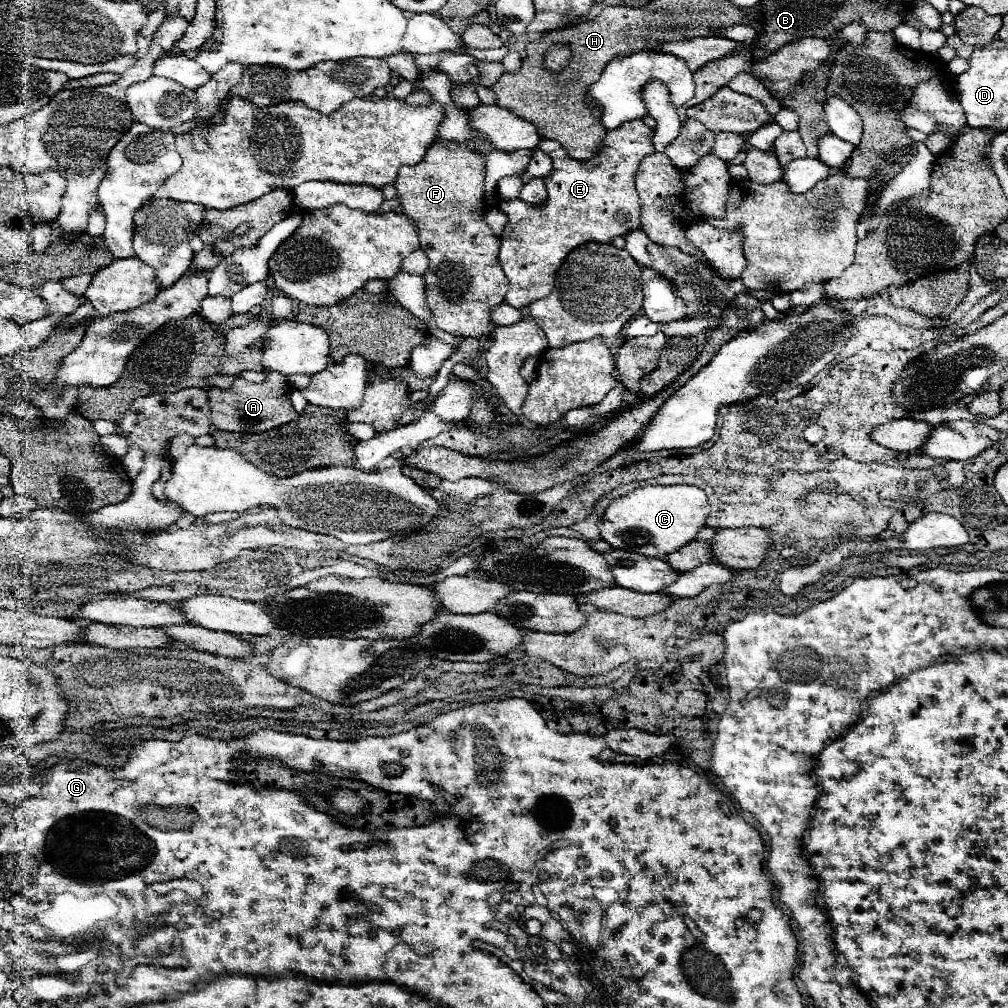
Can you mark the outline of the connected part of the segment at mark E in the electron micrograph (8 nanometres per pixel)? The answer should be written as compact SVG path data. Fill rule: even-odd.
M641 119L627 121L619 129L607 131L603 139L603 151L589 161L571 159L557 141L543 139L539 143L541 151L553 159L553 171L545 177L549 193L545 207L537 209L519 199L511 199L501 201L499 207L491 207L485 213L485 221L493 233L497 237L503 233L499 263L509 279L505 301L511 307L523 309L529 303L549 295L559 265L575 247L589 241L611 243L613 237L623 237L639 229L641 199L635 191L635 171L641 159L653 153L651 137L653 129L649 129Z

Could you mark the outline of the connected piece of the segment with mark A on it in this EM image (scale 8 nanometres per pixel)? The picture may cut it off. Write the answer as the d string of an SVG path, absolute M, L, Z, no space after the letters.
M267 373L265 383L249 383L243 377L237 377L229 389L209 389L209 405L211 405L211 423L221 431L237 431L237 433L263 433L285 423L293 423L299 419L297 411L291 403L293 387L287 383L287 377L281 373Z

